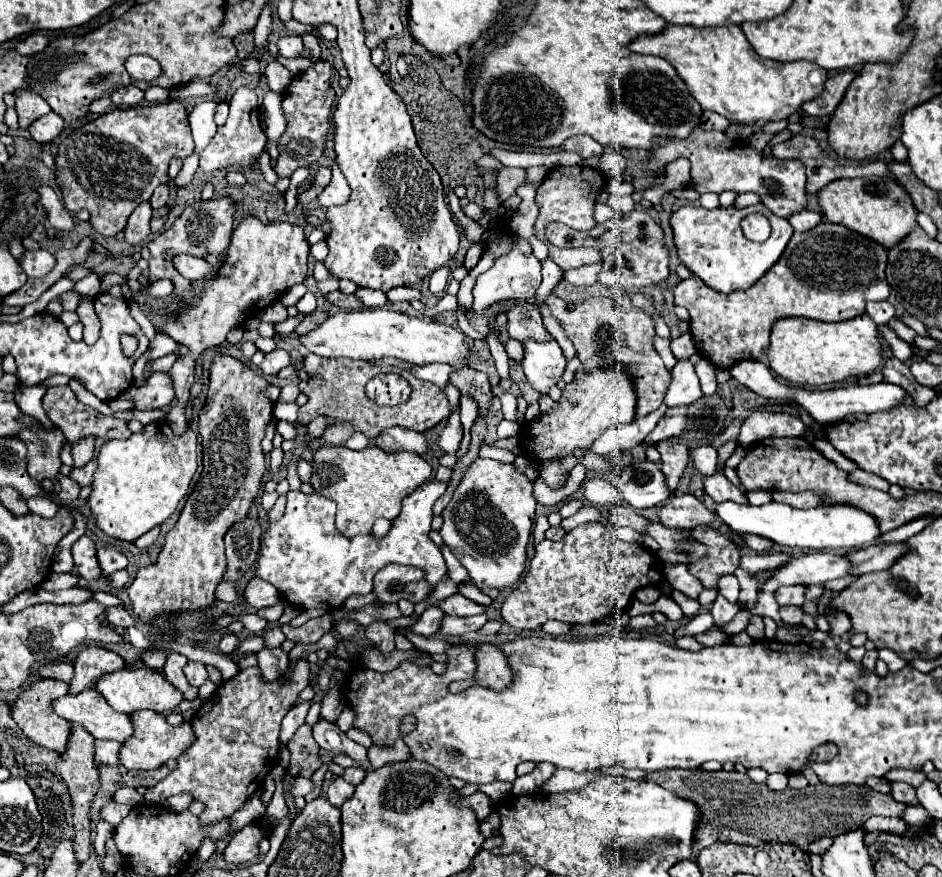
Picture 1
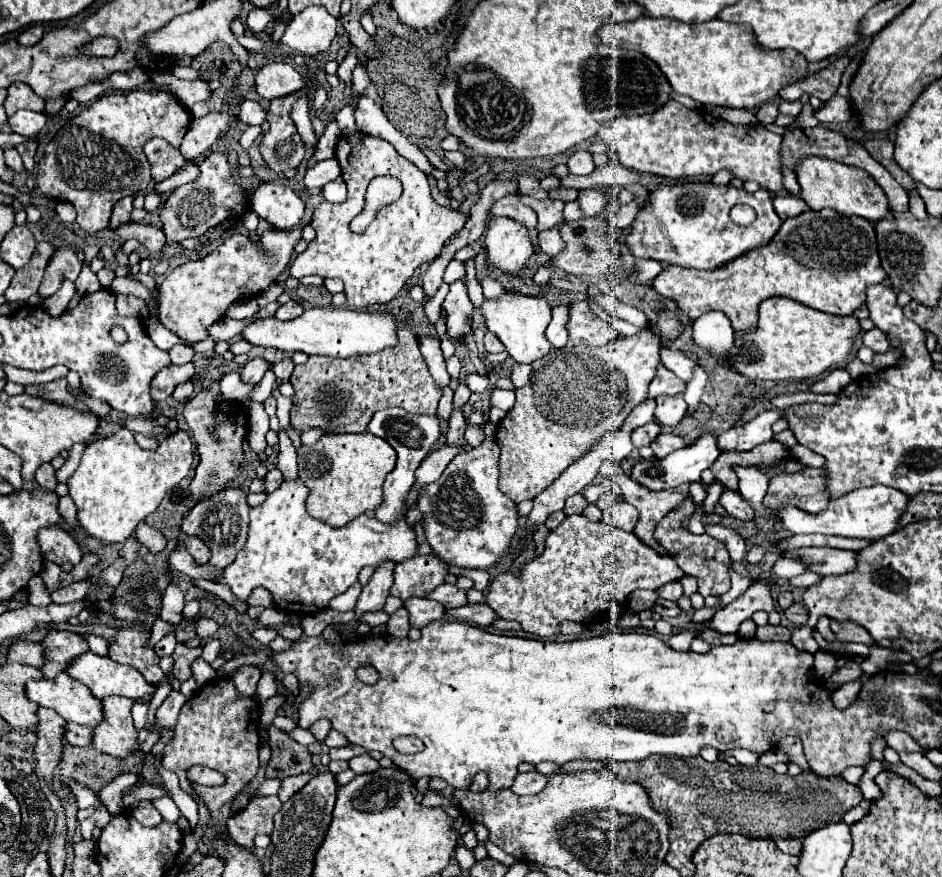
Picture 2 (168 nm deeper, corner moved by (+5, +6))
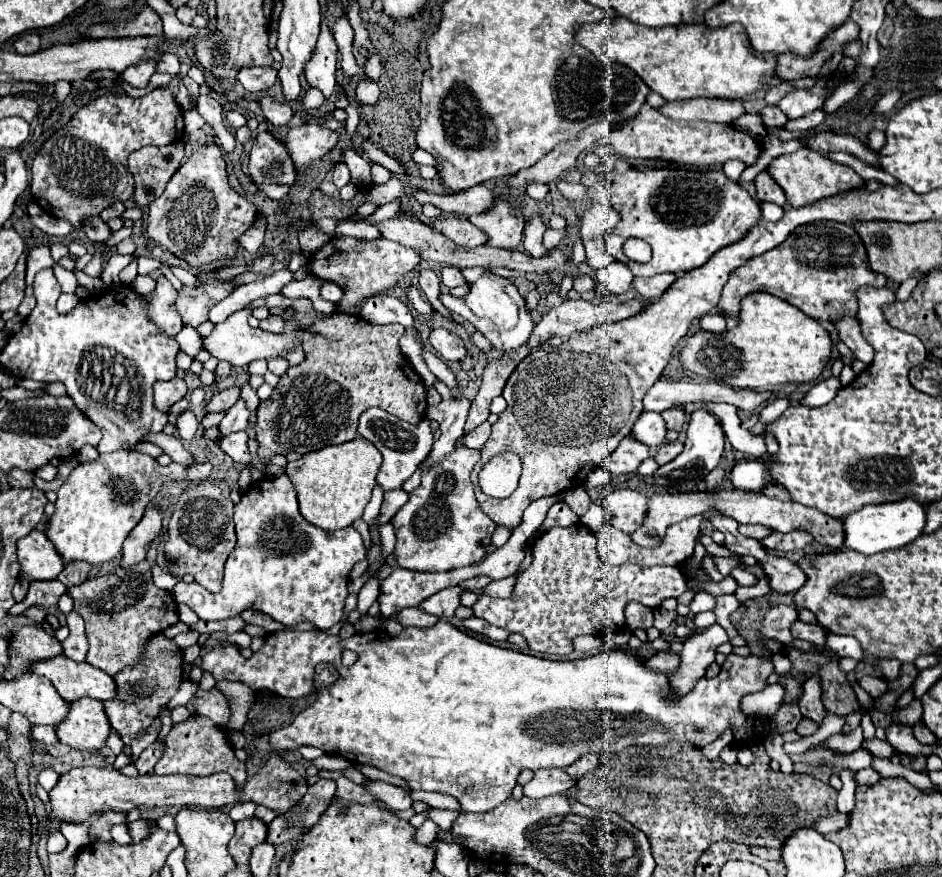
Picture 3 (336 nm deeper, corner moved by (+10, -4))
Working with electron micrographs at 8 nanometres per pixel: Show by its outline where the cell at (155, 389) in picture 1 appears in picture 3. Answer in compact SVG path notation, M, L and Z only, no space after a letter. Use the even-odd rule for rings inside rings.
M172 378L172 380L158 380L154 384L154 406L162 412L168 412L170 406L186 396L188 388L182 378Z

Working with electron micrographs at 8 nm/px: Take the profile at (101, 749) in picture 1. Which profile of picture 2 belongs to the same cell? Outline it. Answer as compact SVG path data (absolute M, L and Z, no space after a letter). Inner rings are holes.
M67 722L65 724L65 740L75 746L89 746L91 744L91 728Z

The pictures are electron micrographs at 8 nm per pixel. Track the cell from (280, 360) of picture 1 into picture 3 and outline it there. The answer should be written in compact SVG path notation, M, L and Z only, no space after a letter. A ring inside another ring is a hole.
M230 386L226 390L216 392L210 402L208 402L208 410L216 412L216 410L228 410L232 404L236 404L240 400L240 388L238 386Z

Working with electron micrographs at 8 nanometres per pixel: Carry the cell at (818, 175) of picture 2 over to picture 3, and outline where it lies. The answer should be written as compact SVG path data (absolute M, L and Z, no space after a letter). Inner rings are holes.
M800 148L792 154L774 158L768 166L768 172L782 186L782 190L786 192L788 204L792 208L802 208L802 206L826 200L830 196L838 196L838 194L844 194L844 192L850 192L856 188L864 188L864 178L858 176L852 168L834 164L826 156L822 156L820 152L810 150L810 148Z

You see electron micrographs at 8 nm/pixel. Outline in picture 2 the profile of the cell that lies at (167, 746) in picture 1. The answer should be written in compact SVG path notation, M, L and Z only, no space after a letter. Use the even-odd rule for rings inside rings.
M109 696L101 700L103 706L103 722L93 728L93 748L123 758L137 750L137 730L133 728L131 720L131 700L121 696Z

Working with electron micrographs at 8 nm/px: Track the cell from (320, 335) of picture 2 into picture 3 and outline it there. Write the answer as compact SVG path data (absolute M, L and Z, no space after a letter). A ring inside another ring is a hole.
M244 308L240 312L234 312L232 316L228 316L224 322L220 322L214 332L204 338L204 348L218 360L226 360L232 366L248 366L252 360L270 360L270 358L278 358L278 356L286 356L288 352L292 352L296 346L302 346L306 338L312 338L314 334L308 328L298 328L294 332L286 332L286 334L274 334L274 332L264 332L260 328L250 328L248 326L248 318L252 316L250 308Z

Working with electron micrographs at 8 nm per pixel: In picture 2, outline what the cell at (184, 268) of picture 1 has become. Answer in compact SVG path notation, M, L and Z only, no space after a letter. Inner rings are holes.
M127 222L127 224L121 224L121 226L113 228L113 232L121 240L131 240L131 238L139 240L151 252L163 250L163 232L159 228L155 228L155 226L139 224L139 222Z

